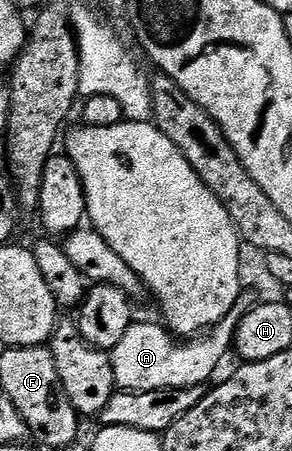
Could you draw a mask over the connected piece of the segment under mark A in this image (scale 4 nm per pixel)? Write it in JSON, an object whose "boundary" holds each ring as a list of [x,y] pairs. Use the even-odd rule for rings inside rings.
{"boundary":[[[248,289],[241,290],[228,316],[217,327],[191,341],[177,341],[167,326],[159,322],[133,321],[130,329],[126,329],[126,337],[122,337],[122,341],[118,341],[118,345],[110,353],[117,388],[130,391],[166,391],[169,387],[204,387],[207,379],[219,369],[224,354],[233,350],[236,325],[253,305],[254,298],[252,299]]]}

